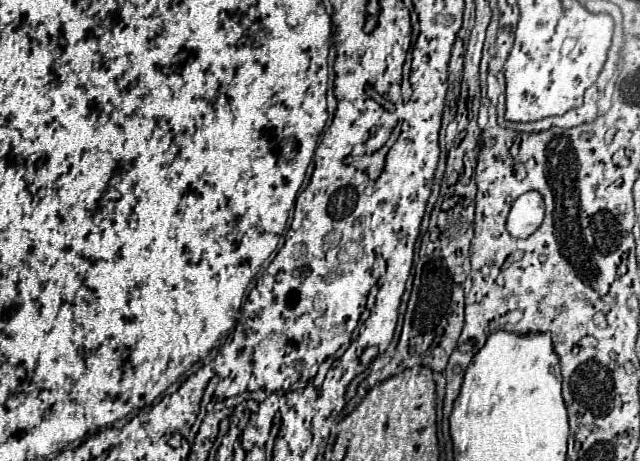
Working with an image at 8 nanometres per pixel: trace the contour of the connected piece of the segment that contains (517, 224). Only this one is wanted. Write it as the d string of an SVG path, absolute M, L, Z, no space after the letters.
M527 192L519 196L509 212L507 218L507 232L515 238L527 238L531 236L543 222L543 198L539 192Z

